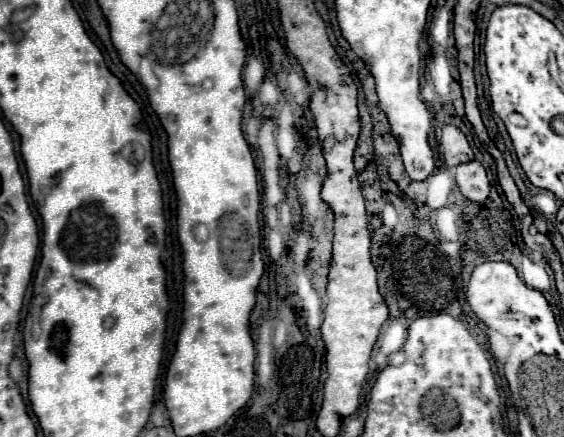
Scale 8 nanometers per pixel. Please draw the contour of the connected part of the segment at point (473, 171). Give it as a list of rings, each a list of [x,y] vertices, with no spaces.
[[[472,160],[456,166],[456,182],[460,192],[472,202],[484,202],[490,192],[490,182],[486,170],[480,162]]]

